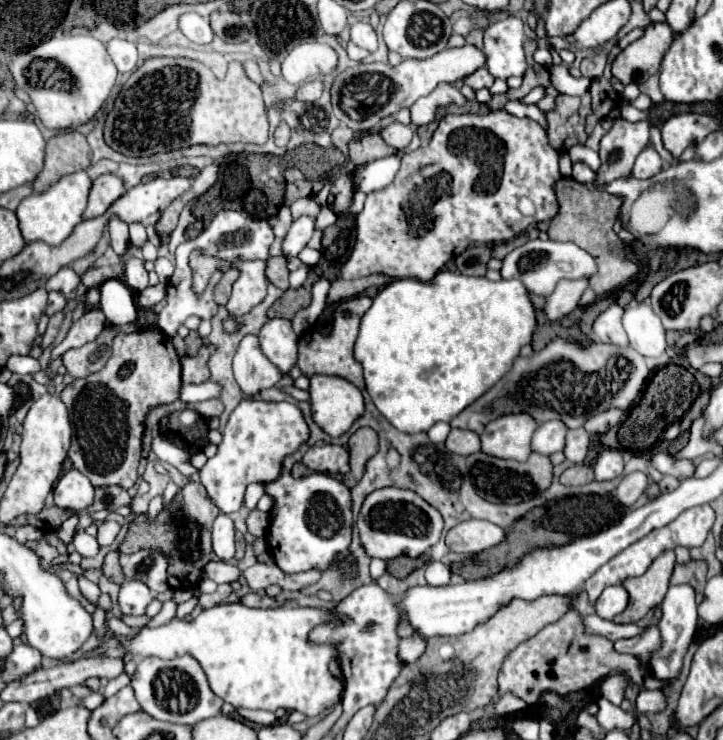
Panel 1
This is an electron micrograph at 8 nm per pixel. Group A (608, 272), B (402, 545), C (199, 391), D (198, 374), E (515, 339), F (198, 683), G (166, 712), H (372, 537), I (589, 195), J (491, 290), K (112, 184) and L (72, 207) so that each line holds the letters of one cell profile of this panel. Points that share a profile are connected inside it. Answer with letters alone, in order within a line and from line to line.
A I
B H
C
D
E J
F G
K
L

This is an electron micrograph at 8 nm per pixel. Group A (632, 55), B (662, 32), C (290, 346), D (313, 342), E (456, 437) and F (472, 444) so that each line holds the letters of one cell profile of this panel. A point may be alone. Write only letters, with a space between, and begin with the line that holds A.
A B
C
D
E F

